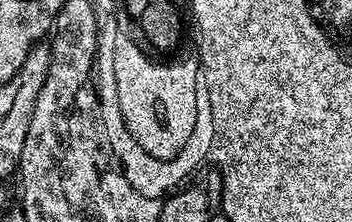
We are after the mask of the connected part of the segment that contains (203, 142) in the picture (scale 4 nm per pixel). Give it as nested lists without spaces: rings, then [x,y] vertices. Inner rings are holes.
[[[201,77],[194,82],[194,88],[197,92],[196,96],[196,124],[192,136],[188,140],[188,144],[184,144],[184,148],[175,154],[154,154],[154,150],[149,150],[137,144],[132,150],[114,150],[114,155],[122,163],[122,168],[126,172],[126,179],[132,184],[132,188],[136,188],[136,192],[140,192],[144,196],[148,196],[151,200],[161,199],[163,196],[169,195],[175,188],[183,185],[185,178],[201,164],[205,158],[208,158],[208,151],[211,149],[212,142],[209,137],[206,138],[202,133],[213,131],[212,124],[212,108],[210,101],[206,95],[206,85],[202,83]]]

